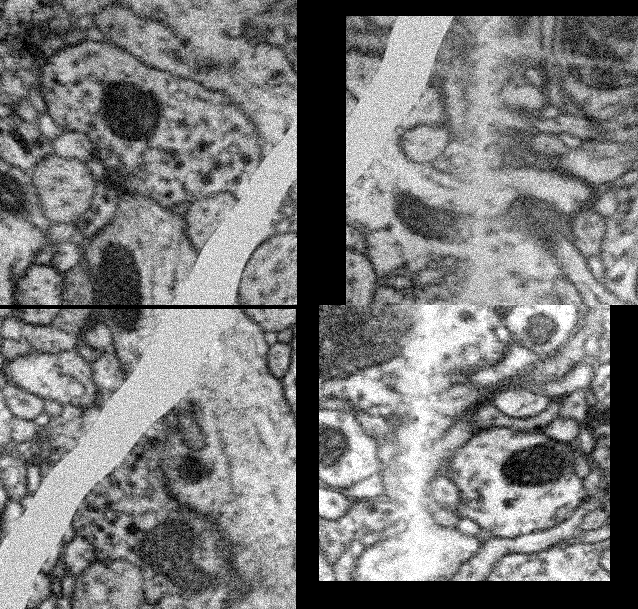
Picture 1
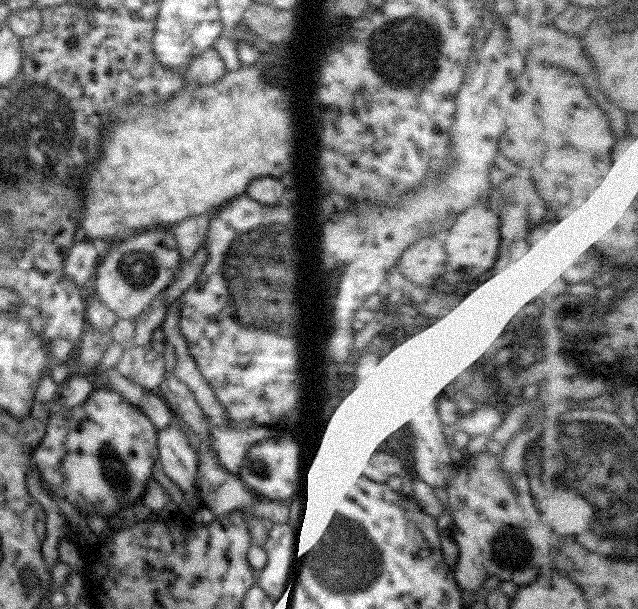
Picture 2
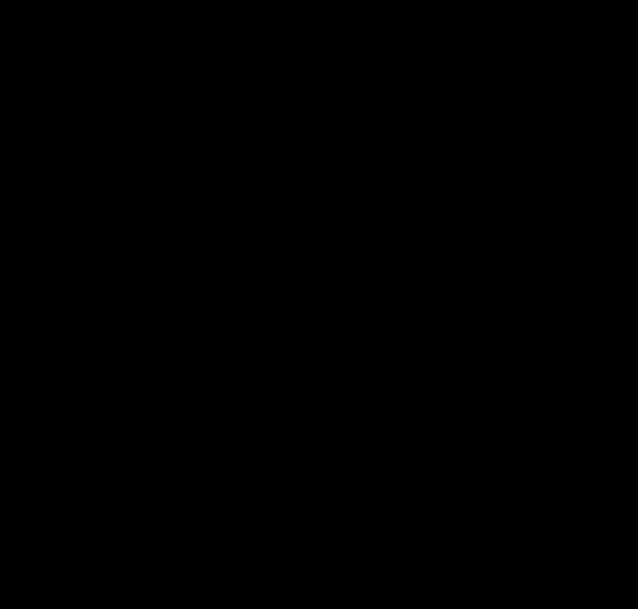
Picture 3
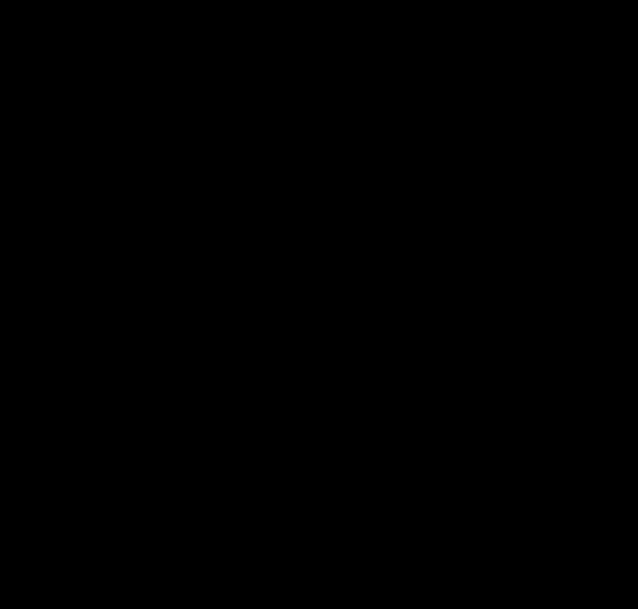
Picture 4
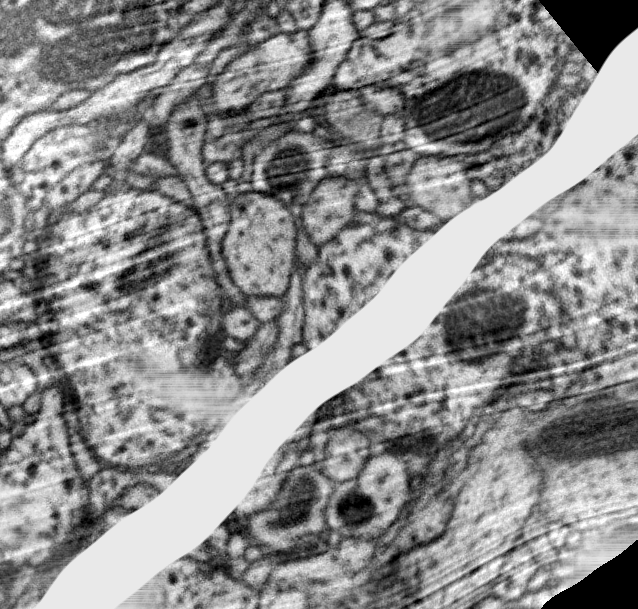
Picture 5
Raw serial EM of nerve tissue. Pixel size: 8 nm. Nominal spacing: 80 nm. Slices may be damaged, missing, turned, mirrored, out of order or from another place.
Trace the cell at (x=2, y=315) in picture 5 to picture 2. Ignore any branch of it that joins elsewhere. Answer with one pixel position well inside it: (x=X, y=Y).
(x=157, y=411)

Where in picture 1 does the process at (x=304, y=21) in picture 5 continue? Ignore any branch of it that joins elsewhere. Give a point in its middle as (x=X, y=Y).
(x=22, y=405)

